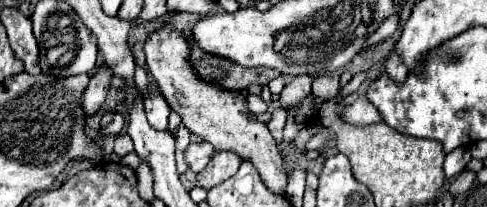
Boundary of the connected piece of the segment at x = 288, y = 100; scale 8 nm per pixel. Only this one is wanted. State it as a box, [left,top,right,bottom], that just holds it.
[279,76,311,110]

